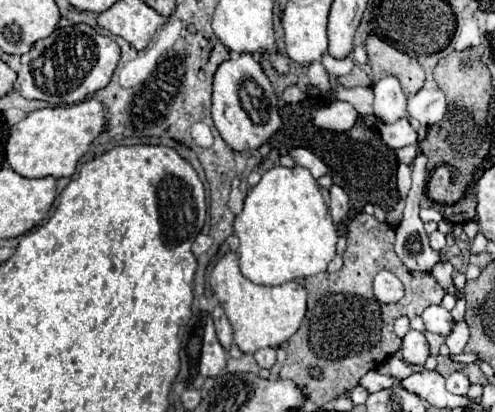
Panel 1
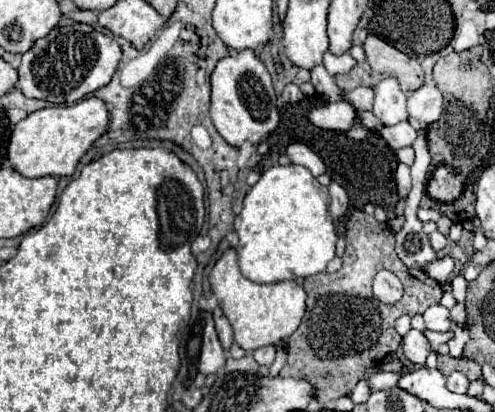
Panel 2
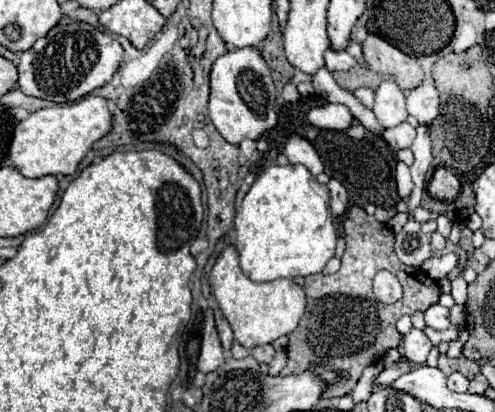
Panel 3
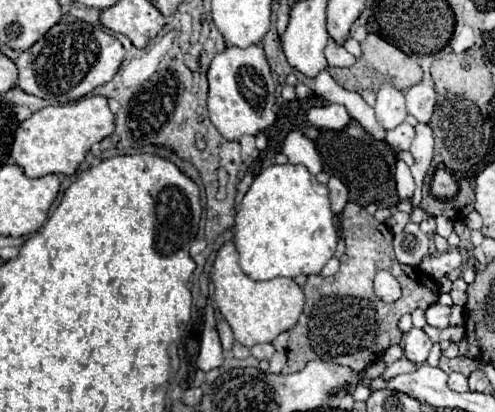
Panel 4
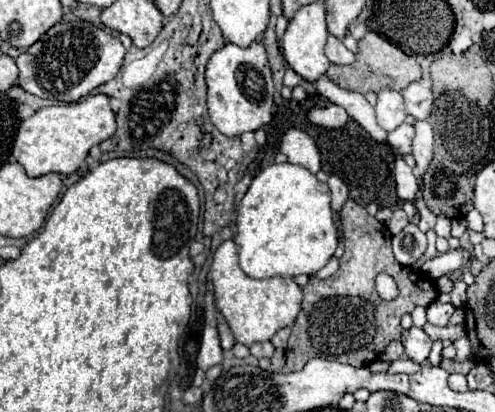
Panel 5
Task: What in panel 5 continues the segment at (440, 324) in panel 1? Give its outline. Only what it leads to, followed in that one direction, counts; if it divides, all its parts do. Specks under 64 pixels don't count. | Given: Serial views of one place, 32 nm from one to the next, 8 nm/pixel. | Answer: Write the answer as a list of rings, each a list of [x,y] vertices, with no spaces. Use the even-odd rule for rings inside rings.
[[[432,302],[430,306],[428,306],[428,322],[432,322],[432,324],[436,324],[436,326],[446,326],[448,324],[448,320],[450,320],[450,316],[456,312],[456,308],[454,308],[454,304],[442,304],[442,302]]]

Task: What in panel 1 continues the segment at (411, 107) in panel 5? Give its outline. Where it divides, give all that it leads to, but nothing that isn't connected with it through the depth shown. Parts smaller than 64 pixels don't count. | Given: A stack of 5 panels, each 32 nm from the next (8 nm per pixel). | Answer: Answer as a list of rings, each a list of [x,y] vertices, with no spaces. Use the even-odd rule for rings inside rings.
[[[424,86],[416,94],[408,96],[408,114],[416,118],[424,128],[430,128],[432,124],[440,122],[446,114],[446,108],[446,96],[436,86]]]

